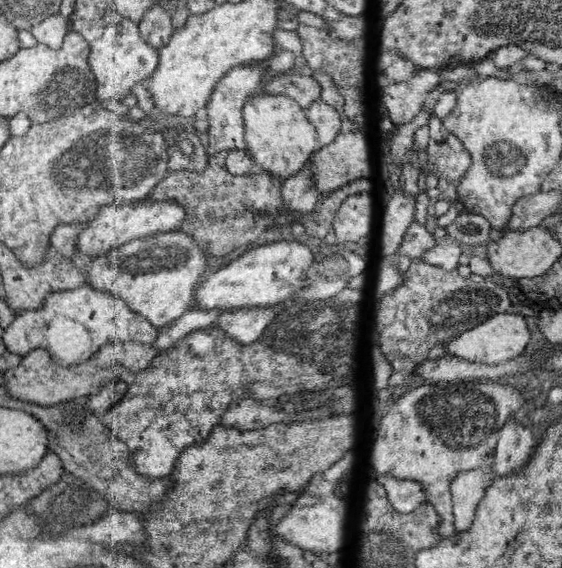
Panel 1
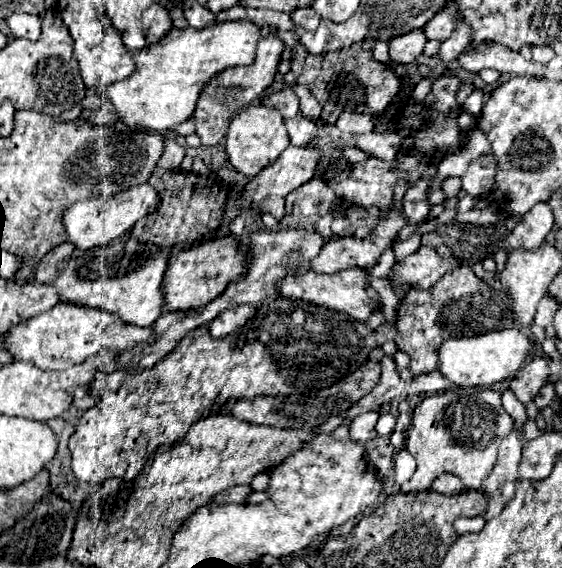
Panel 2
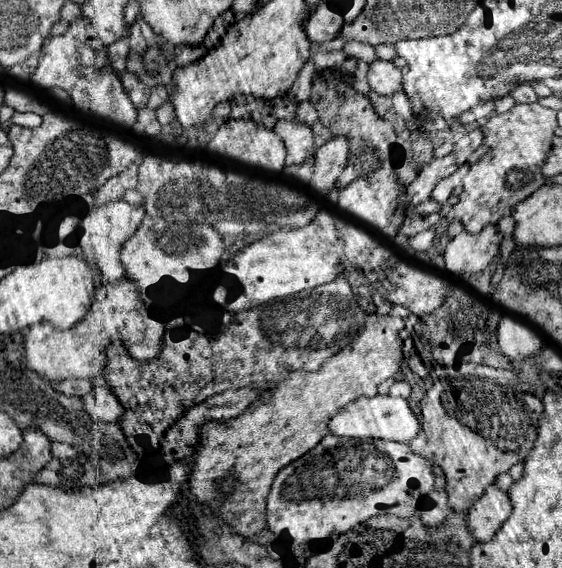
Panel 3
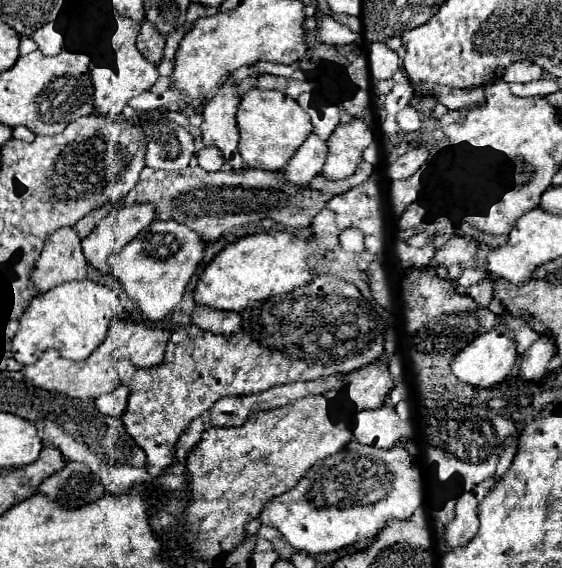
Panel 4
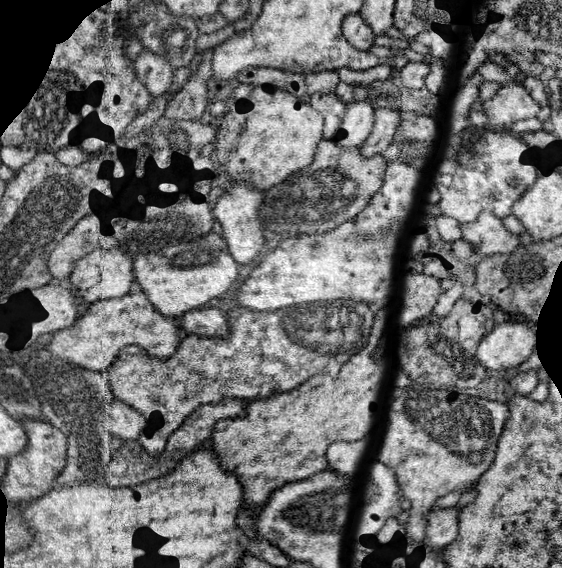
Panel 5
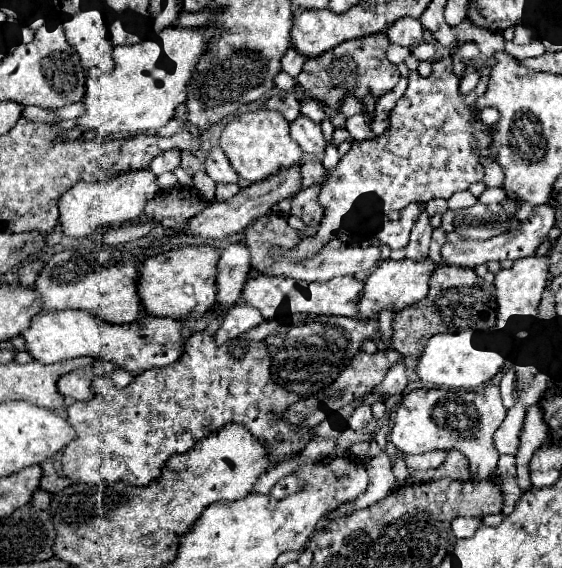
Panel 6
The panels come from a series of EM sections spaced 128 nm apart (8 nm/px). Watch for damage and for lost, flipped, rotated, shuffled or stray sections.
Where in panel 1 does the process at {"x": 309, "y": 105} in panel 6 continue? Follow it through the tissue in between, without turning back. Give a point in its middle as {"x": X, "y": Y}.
{"x": 330, "y": 95}

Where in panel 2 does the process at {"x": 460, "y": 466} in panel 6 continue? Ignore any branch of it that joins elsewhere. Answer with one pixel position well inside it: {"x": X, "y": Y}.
{"x": 447, "y": 483}

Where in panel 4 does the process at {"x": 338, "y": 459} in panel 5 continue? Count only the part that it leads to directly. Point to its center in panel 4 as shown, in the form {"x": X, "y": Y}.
{"x": 381, "y": 428}

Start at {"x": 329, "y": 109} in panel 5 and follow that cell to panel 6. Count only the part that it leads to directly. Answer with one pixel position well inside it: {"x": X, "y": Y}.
{"x": 309, "y": 135}

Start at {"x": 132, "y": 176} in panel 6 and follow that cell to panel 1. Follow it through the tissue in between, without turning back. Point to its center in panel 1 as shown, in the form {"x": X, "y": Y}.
{"x": 119, "y": 223}

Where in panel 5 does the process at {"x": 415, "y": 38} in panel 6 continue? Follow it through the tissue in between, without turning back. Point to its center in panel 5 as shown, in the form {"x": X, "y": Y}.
{"x": 414, "y": 75}

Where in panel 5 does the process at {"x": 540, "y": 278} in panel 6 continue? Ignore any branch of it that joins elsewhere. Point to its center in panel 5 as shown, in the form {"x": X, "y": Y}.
{"x": 547, "y": 211}

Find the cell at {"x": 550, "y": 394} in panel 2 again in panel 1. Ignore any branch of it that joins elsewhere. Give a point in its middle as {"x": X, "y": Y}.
{"x": 515, "y": 447}

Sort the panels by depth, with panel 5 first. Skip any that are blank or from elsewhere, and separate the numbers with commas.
5, 3, 4, 1, 2, 6

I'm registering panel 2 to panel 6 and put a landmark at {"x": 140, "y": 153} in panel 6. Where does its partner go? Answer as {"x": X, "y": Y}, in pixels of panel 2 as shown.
{"x": 145, "y": 153}

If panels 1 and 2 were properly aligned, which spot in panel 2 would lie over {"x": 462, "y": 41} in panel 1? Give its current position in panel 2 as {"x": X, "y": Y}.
{"x": 506, "y": 49}

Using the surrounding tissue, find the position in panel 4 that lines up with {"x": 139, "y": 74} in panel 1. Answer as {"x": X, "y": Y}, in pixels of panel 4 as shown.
{"x": 134, "y": 76}

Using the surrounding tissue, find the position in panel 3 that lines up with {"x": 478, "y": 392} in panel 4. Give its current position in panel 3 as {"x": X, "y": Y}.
{"x": 510, "y": 370}

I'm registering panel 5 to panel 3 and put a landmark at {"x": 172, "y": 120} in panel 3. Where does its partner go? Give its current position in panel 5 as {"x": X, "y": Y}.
{"x": 195, "y": 87}

